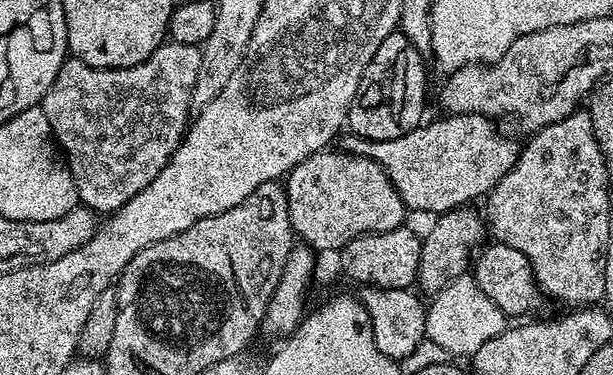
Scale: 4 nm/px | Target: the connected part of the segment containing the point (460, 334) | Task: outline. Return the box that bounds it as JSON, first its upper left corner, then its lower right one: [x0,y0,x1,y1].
[426,273,508,356]

